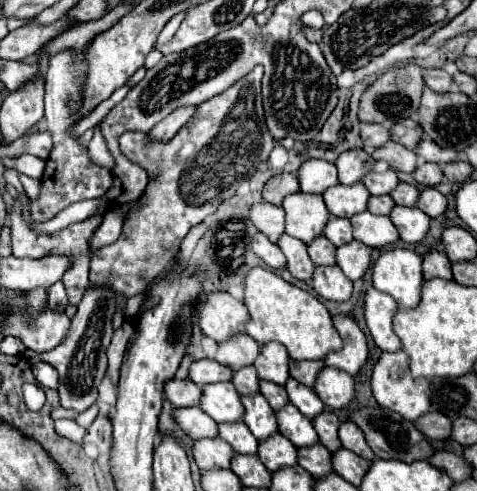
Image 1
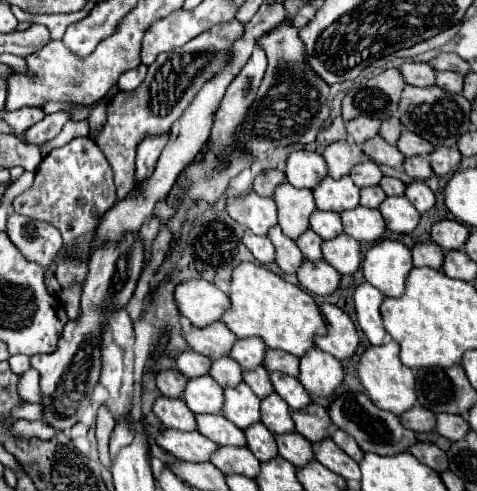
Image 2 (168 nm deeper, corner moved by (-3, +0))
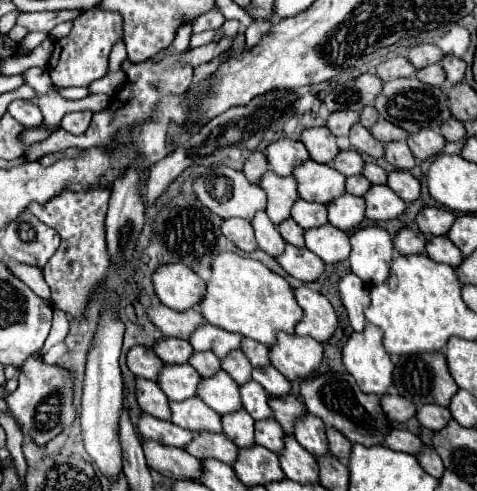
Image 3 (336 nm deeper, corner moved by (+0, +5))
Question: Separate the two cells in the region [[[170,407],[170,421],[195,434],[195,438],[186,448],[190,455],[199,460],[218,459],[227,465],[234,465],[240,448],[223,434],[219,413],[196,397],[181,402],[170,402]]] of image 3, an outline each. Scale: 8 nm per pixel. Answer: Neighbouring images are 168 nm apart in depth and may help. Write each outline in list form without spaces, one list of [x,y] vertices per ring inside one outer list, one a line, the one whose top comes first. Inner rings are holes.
[[[192,397],[189,400],[181,402],[170,402],[172,417],[170,421],[175,423],[178,427],[183,427],[192,431],[193,434],[202,433],[208,431],[208,433],[223,434],[223,424],[219,413],[210,409],[209,405],[201,401],[200,398]]]
[[[204,431],[195,434],[193,441],[188,443],[186,451],[199,460],[218,459],[233,466],[239,456],[239,449],[225,434]]]

